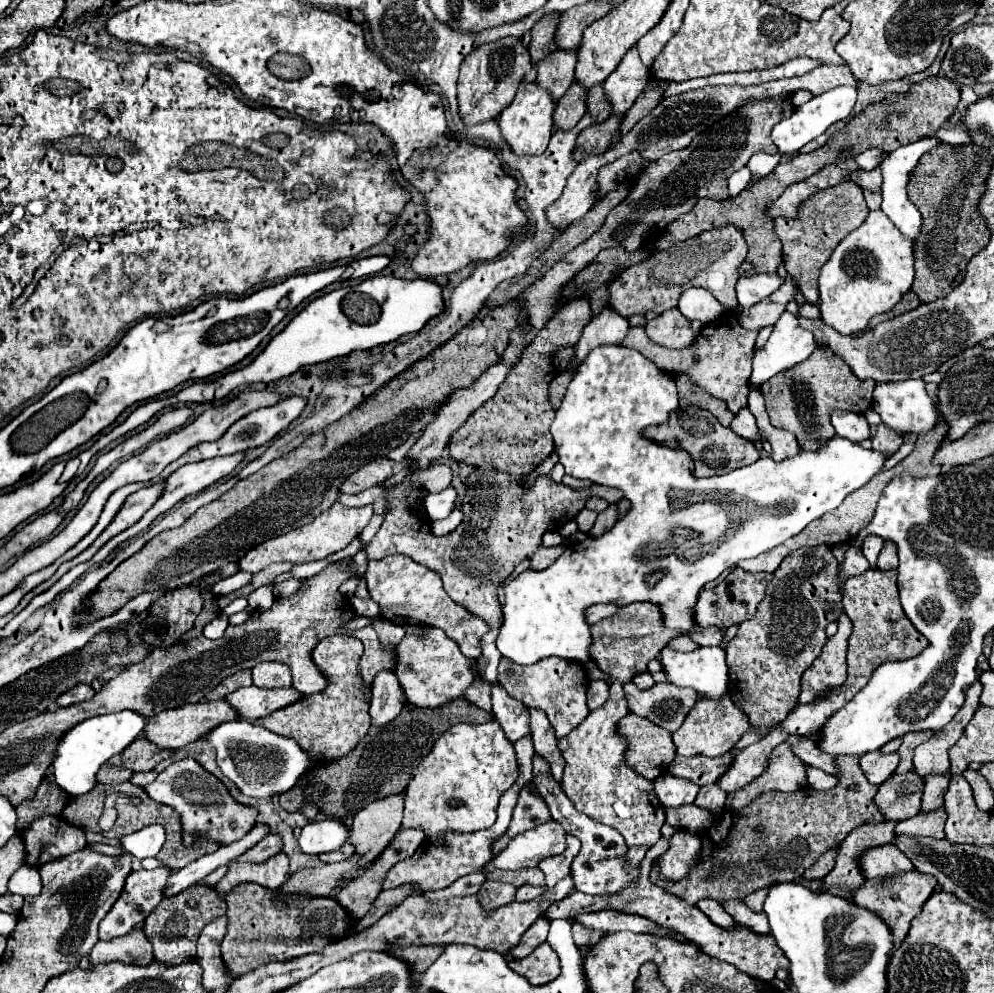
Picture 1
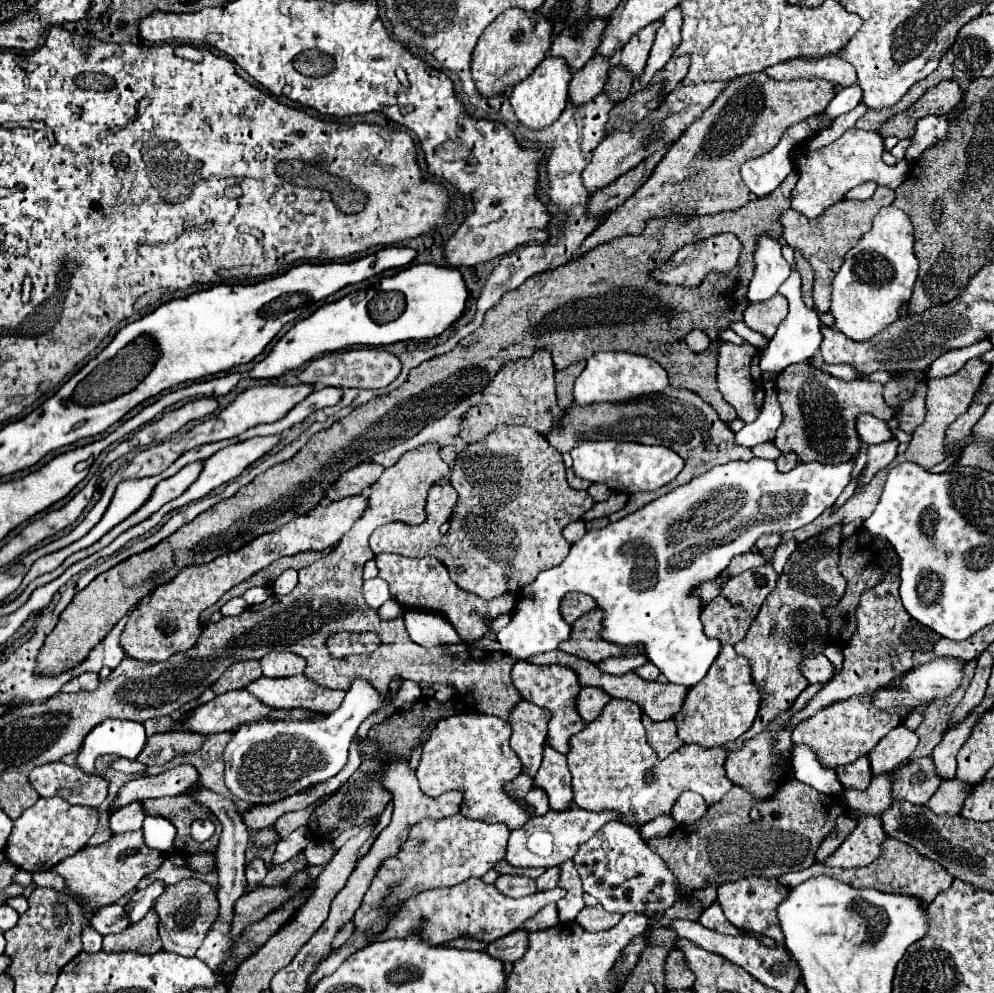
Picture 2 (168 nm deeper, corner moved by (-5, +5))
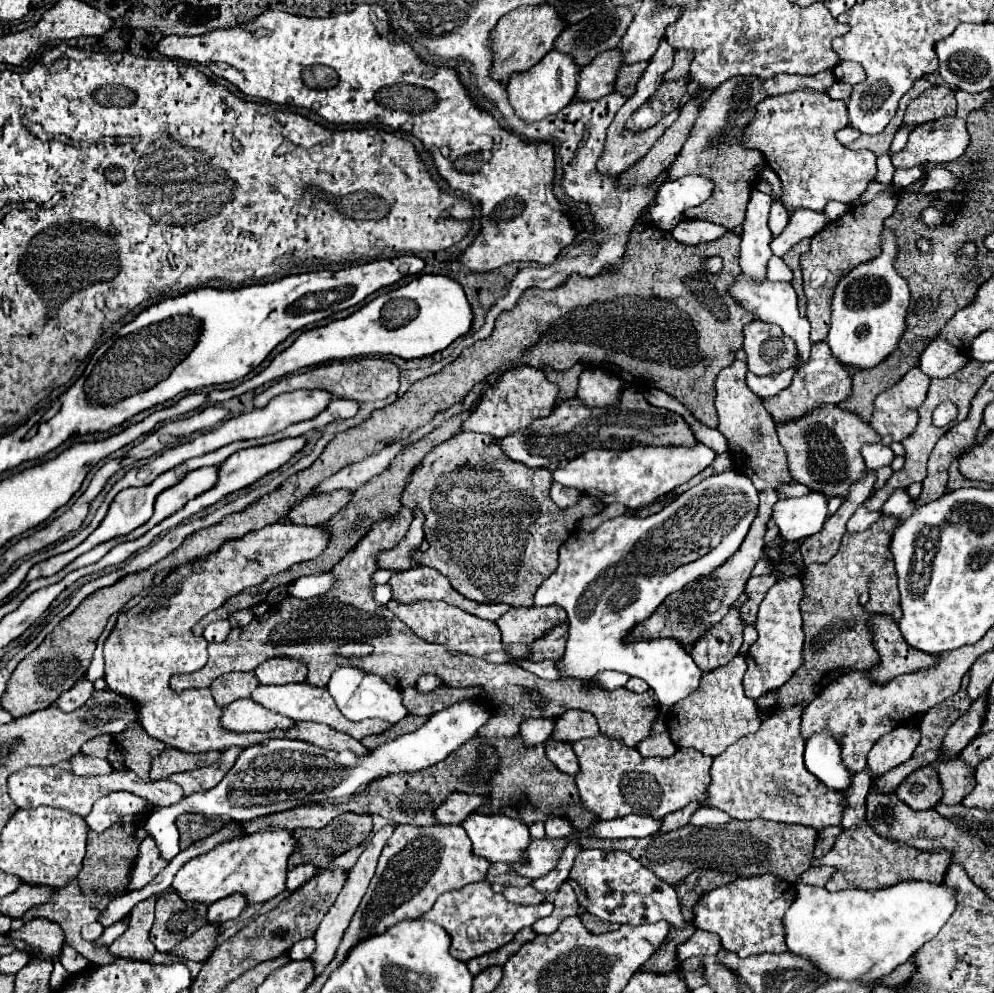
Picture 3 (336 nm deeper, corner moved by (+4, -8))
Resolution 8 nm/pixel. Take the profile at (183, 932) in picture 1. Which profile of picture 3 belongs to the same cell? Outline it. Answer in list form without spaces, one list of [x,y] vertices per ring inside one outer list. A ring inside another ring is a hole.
[[[163,893],[157,899],[151,941],[157,951],[167,953],[193,931],[207,923],[207,905],[183,901],[177,893]]]

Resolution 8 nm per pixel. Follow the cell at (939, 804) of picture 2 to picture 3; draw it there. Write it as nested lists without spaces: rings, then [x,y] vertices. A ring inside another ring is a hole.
[[[955,755],[953,759],[941,759],[937,763],[937,771],[941,785],[945,787],[945,795],[941,799],[943,803],[961,803],[961,799],[969,795],[969,791],[973,791],[973,769],[965,767],[959,755]]]

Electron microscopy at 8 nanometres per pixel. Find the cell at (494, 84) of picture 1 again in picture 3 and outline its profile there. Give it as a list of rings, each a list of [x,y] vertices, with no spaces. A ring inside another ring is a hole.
[[[547,3],[533,7],[519,7],[513,13],[503,15],[497,27],[493,29],[493,51],[495,51],[493,77],[507,81],[513,73],[531,69],[537,61],[543,59],[543,55],[553,51],[553,43],[565,27],[567,23],[557,15],[557,9],[549,7]]]

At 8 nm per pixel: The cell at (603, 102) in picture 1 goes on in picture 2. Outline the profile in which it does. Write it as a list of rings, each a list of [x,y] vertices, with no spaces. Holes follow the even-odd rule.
[[[614,66],[608,70],[604,94],[610,98],[610,102],[614,104],[622,102],[630,94],[630,88],[632,88],[632,76],[622,66]]]

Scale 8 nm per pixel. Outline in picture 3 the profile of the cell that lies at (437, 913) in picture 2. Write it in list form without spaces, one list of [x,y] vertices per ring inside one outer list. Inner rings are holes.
[[[489,881],[469,883],[457,891],[449,891],[437,899],[437,903],[423,915],[433,923],[439,923],[451,935],[451,955],[459,961],[469,961],[483,953],[491,953],[513,939],[513,935],[523,929],[531,927],[537,919],[551,915],[551,903],[539,905],[515,905],[503,899],[503,895],[493,893]]]

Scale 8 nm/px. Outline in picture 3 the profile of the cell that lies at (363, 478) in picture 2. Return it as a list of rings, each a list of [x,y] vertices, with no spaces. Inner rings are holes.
[[[331,491],[315,497],[305,497],[299,505],[289,509],[289,523],[295,525],[323,525],[327,523],[339,509],[349,503],[349,491]]]

